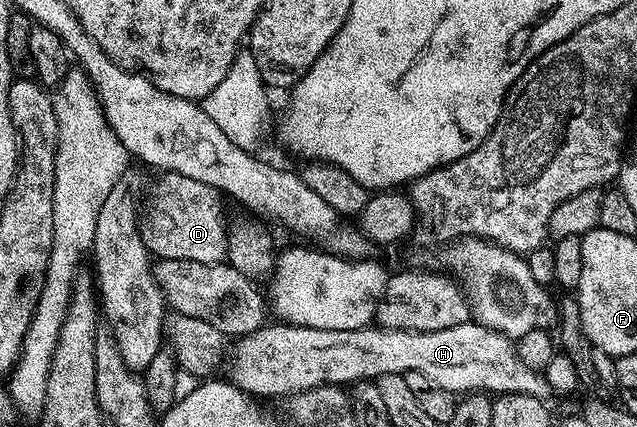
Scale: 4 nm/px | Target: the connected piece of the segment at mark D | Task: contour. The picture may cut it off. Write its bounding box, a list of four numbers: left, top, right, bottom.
[139,172,227,266]

